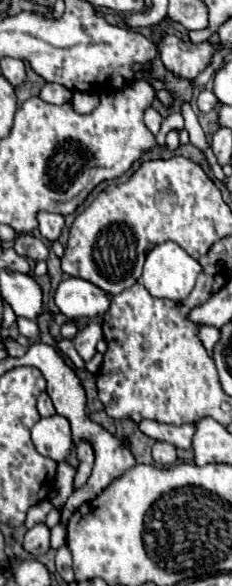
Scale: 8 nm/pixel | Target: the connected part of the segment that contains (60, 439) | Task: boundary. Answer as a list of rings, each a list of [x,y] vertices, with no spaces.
[[[61,415],[41,417],[31,429],[31,439],[33,439],[35,449],[41,455],[51,457],[57,463],[65,461],[69,453],[73,451],[73,437],[71,437],[69,421]]]

